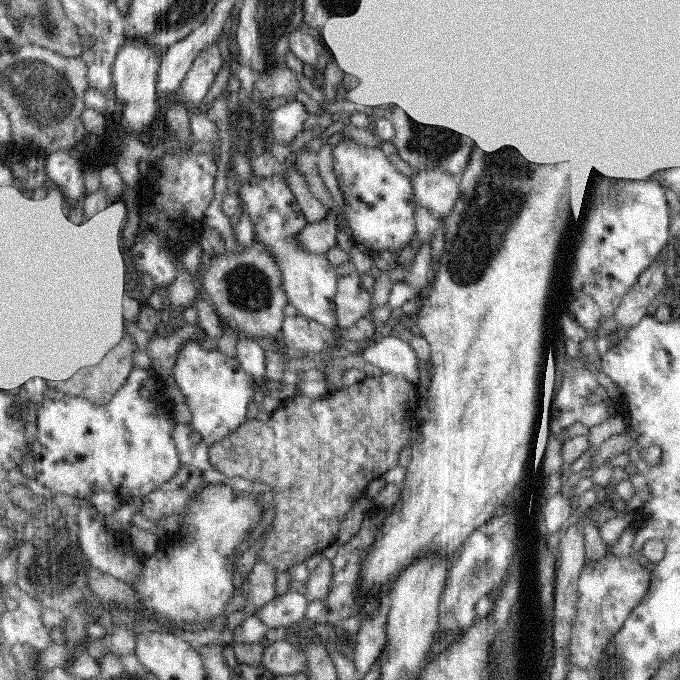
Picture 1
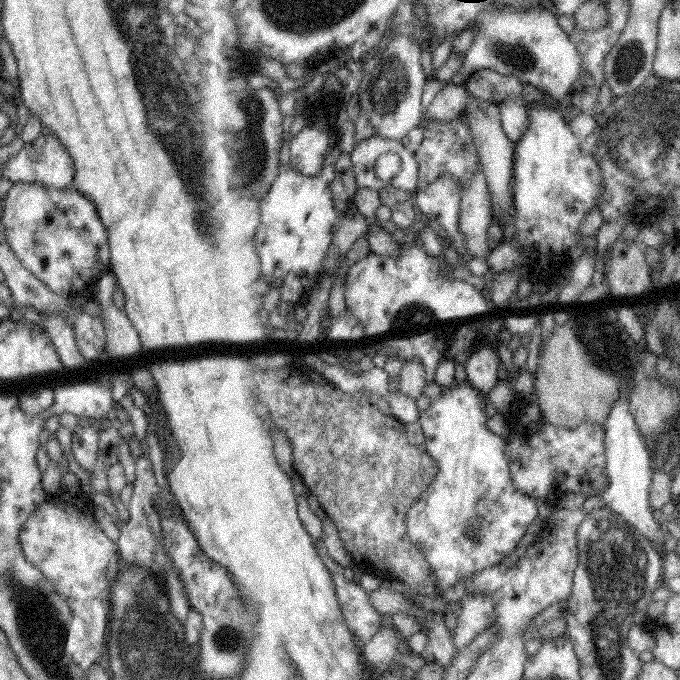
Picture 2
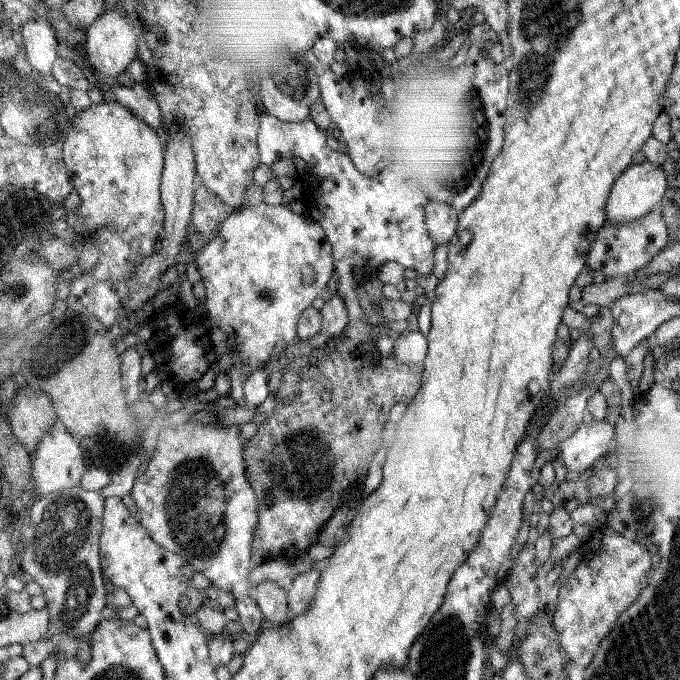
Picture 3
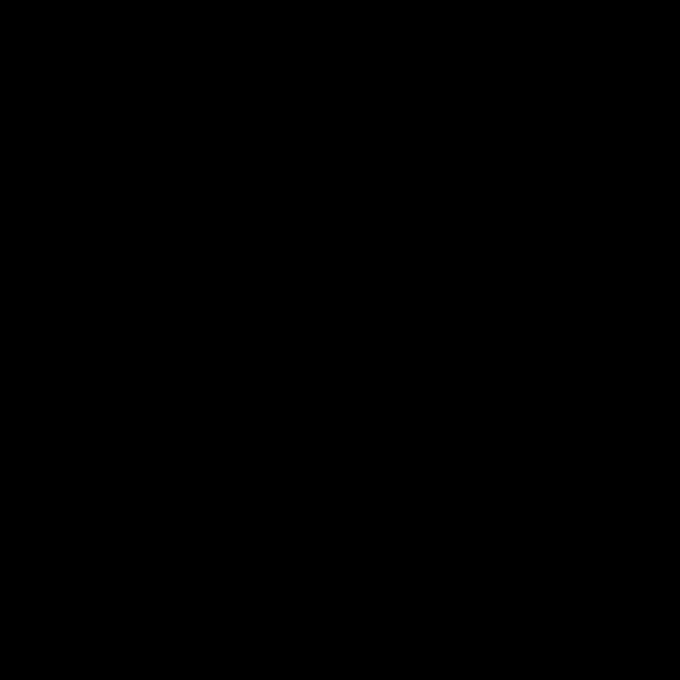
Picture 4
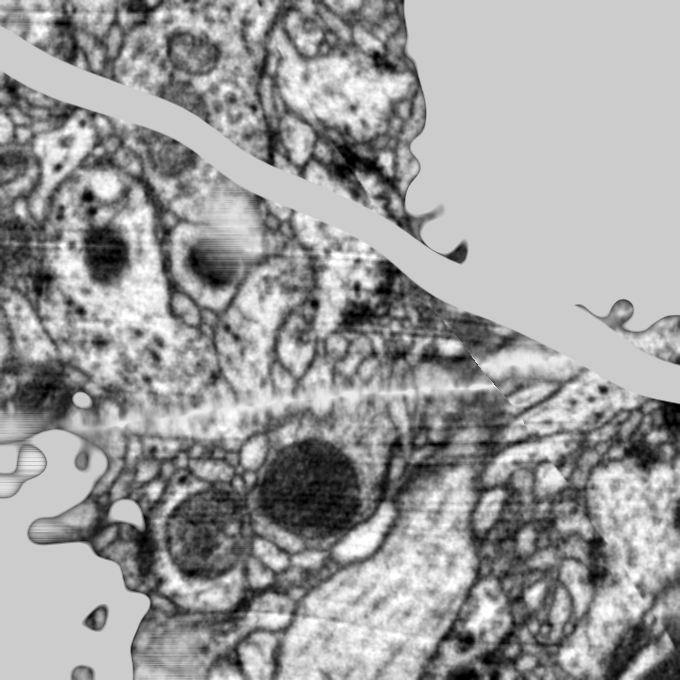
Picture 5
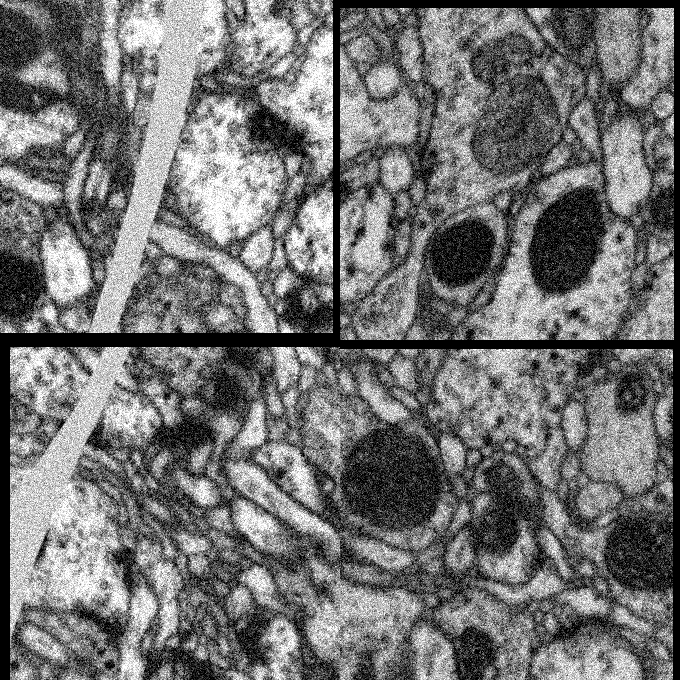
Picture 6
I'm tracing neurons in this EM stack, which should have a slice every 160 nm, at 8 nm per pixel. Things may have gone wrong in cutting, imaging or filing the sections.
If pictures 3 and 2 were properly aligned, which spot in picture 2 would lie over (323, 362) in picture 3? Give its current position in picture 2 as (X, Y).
(347, 363)

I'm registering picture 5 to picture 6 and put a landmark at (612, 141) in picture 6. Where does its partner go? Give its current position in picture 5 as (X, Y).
(67, 162)

